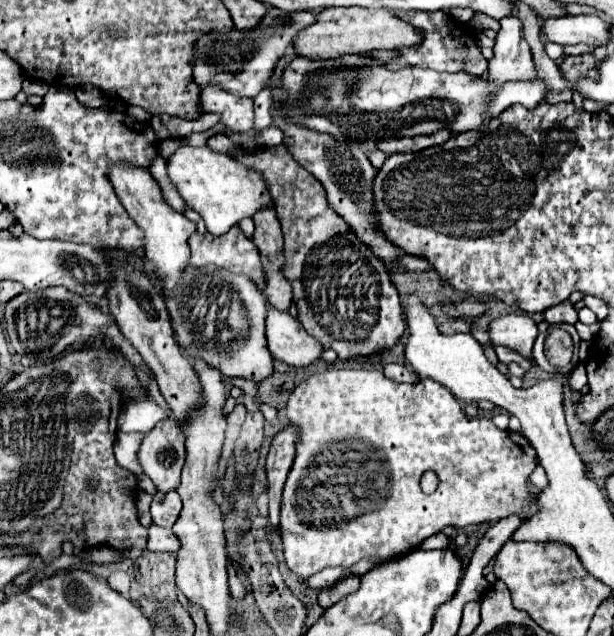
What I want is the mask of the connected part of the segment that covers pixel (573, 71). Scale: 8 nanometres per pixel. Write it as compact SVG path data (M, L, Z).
M583 54L583 56L565 56L561 62L557 62L559 70L569 82L577 82L581 78L597 80L597 60L593 54Z

